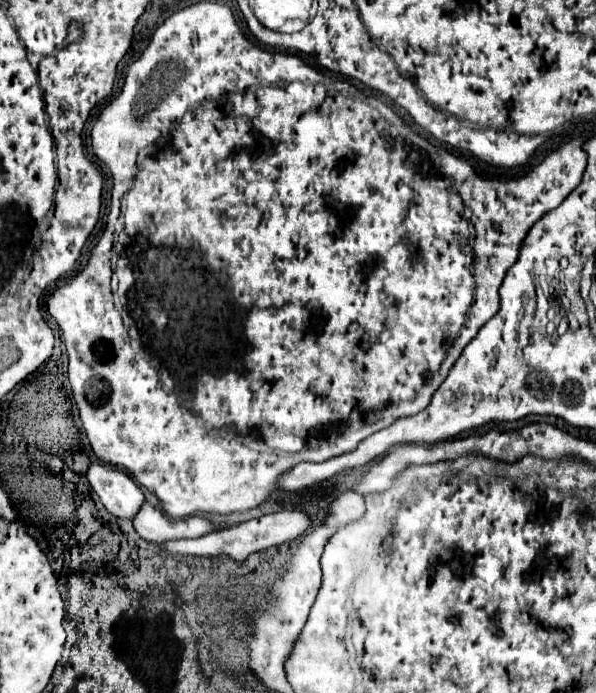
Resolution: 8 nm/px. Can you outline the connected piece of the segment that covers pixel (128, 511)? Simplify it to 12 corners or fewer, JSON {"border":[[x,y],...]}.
{"border":[[91,464],[87,480],[115,518],[133,520],[141,488],[115,466]]}

